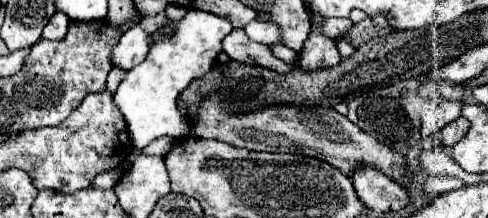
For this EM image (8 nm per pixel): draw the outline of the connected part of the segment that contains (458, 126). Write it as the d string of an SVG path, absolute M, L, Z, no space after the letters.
M458 116L454 122L450 122L448 126L444 126L440 130L440 140L446 144L446 146L452 146L454 142L458 142L464 134L468 132L468 120L464 116Z

